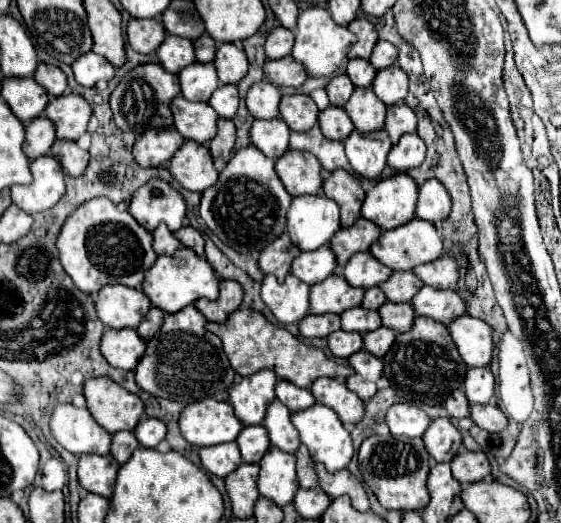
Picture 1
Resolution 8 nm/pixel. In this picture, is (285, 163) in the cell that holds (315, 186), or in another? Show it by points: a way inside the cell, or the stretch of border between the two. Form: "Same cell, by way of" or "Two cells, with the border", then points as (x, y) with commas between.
Same cell, by way of (308, 183)

